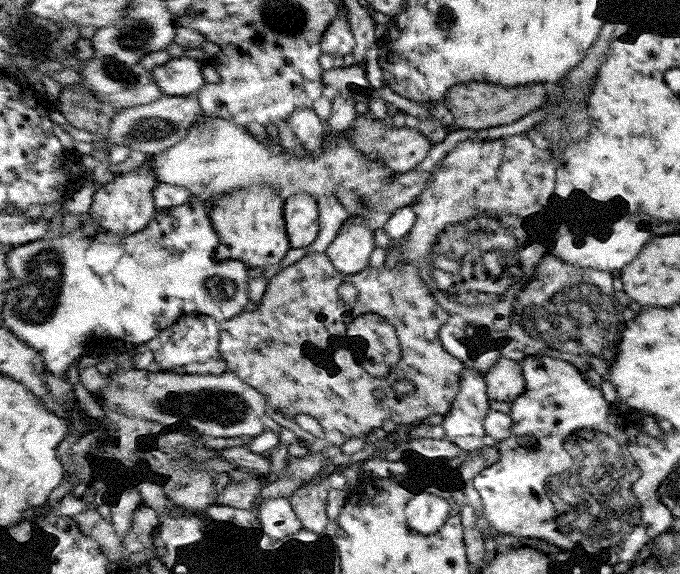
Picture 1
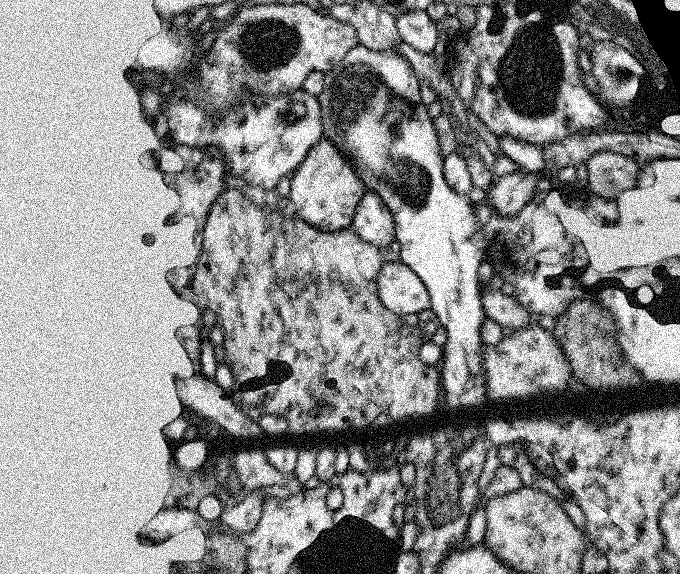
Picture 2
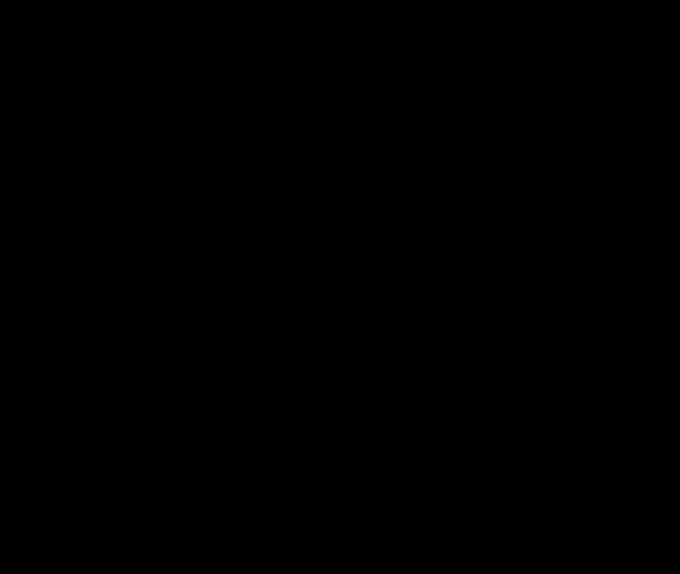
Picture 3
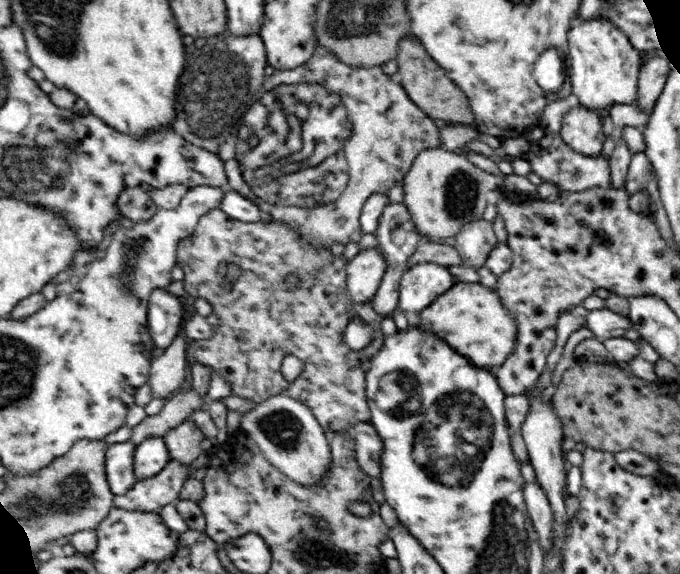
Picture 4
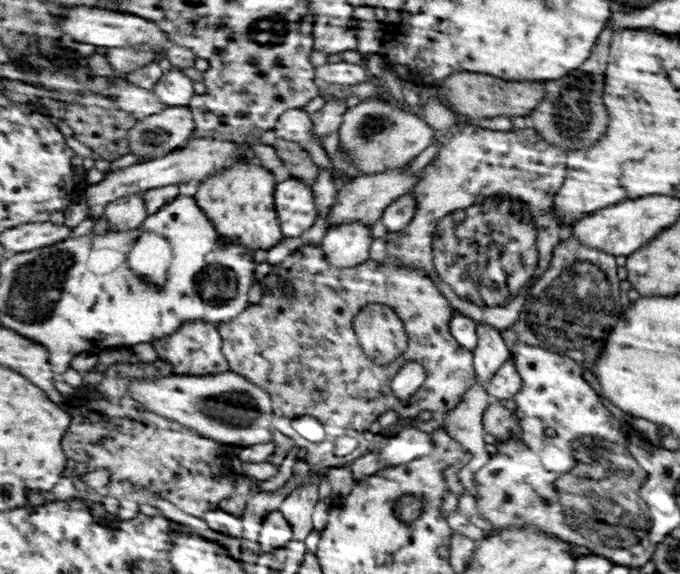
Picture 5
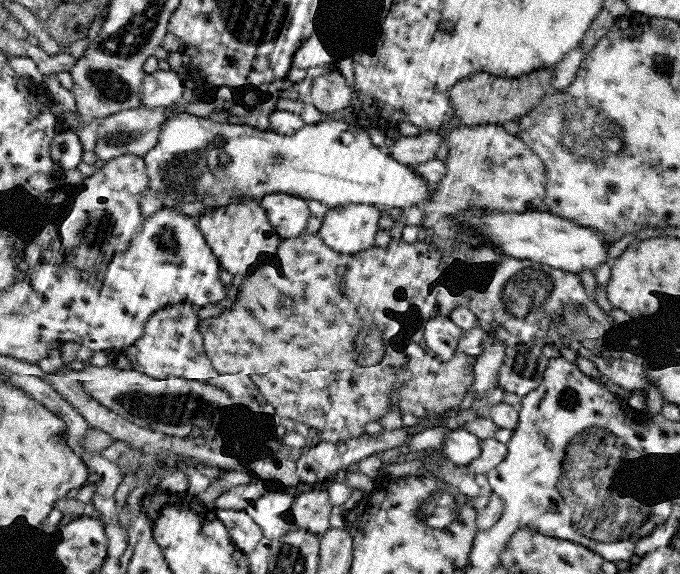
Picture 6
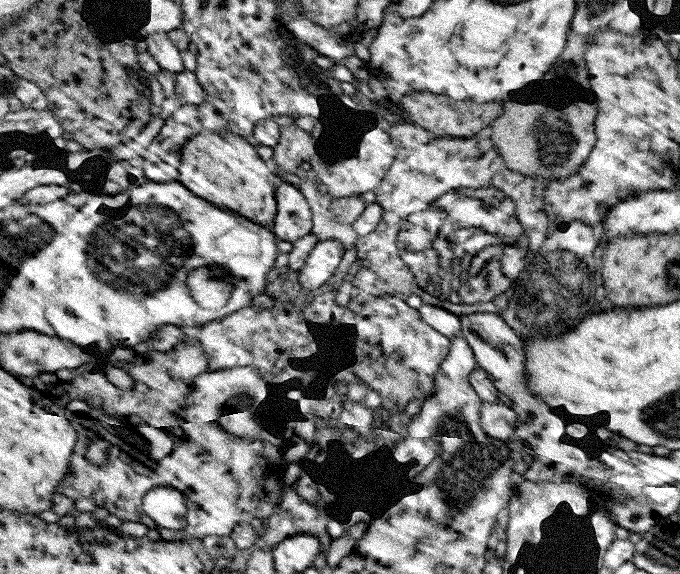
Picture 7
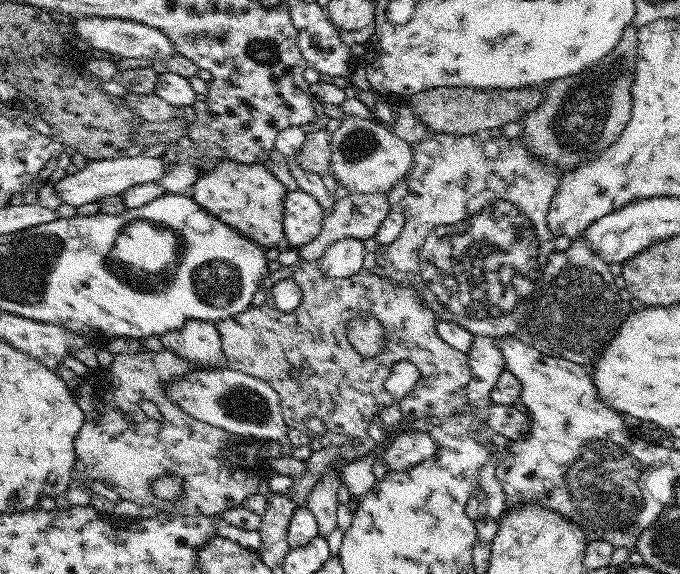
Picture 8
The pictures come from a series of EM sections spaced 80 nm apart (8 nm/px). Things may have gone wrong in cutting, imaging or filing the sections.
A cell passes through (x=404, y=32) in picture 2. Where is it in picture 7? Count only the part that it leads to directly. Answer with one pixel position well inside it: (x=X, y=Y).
(x=160, y=47)

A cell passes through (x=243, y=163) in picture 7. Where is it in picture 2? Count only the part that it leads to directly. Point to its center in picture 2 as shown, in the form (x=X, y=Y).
(x=324, y=193)

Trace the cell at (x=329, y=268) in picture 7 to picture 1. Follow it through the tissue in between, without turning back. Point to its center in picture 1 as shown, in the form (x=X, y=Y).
(x=352, y=249)

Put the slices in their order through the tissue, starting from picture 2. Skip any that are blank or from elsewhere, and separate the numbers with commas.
2, 6, 1, 5, 8, 4, 7

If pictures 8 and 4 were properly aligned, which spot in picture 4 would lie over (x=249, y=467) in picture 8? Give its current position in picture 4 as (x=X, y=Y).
(x=231, y=473)

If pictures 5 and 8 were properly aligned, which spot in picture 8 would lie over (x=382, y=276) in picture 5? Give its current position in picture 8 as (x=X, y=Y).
(x=377, y=283)

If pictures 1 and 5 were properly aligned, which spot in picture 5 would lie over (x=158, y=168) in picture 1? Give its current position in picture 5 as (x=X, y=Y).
(x=154, y=174)

